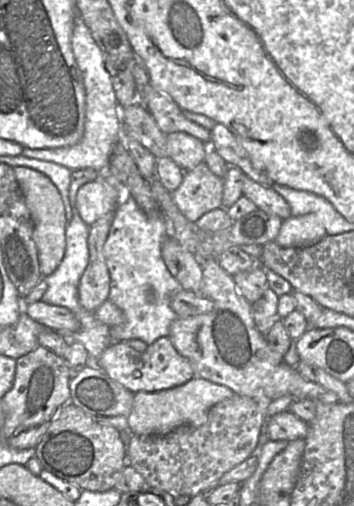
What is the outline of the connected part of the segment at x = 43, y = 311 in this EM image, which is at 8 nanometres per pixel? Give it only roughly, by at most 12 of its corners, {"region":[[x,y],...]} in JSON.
{"region":[[42,300],[22,314],[53,331],[77,332],[73,312]]}

